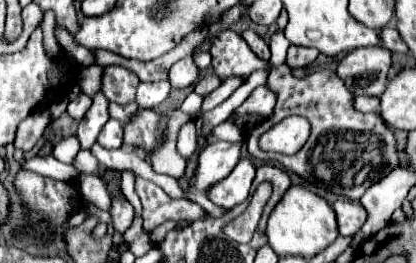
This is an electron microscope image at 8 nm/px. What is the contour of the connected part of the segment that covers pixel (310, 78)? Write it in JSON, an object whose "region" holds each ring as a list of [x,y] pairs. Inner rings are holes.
{"region":[[[281,65],[269,73],[267,87],[277,93],[277,105],[275,105],[273,117],[259,123],[259,127],[255,127],[255,131],[251,131],[251,135],[245,137],[251,157],[263,159],[263,161],[277,161],[287,171],[293,171],[301,175],[303,179],[313,181],[315,187],[329,189],[353,201],[359,201],[361,195],[371,187],[371,183],[379,181],[383,175],[387,175],[387,171],[399,165],[395,137],[389,131],[389,127],[383,123],[383,119],[377,113],[355,111],[353,95],[347,91],[345,83],[333,71],[319,69],[305,75],[303,79],[295,79],[289,67]],[[289,115],[303,115],[305,119],[309,119],[311,123],[309,147],[303,147],[295,155],[261,151],[259,137],[269,127],[283,121]],[[343,133],[357,133],[357,135],[343,135]]]}

